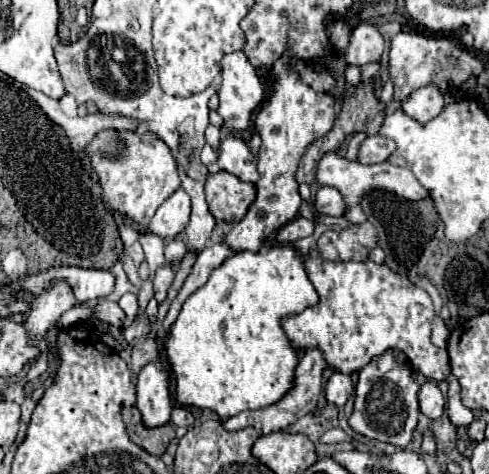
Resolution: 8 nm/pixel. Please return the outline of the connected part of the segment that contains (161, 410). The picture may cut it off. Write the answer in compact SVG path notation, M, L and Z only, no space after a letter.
M147 363L137 375L137 409L147 427L161 427L169 423L173 411L169 391L169 371L161 363Z

